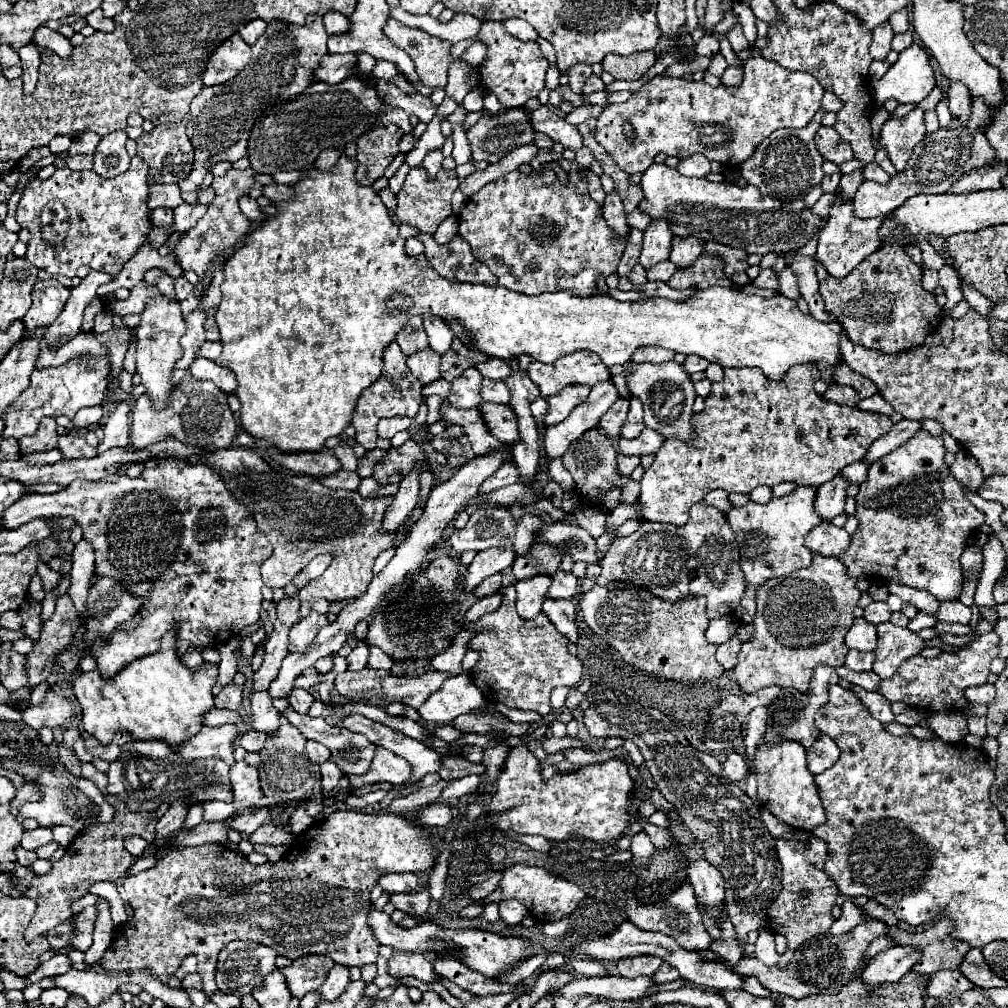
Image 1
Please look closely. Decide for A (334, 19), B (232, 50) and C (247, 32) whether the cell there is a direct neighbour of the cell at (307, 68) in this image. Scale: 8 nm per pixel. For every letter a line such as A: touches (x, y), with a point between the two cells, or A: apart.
A: touches (324, 26)
B: touches (234, 75)
C: touches (261, 34)

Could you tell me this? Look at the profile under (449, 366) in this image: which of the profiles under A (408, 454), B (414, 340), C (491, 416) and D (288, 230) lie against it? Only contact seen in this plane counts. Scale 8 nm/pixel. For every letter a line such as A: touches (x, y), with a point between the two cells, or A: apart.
A: apart
B: apart
C: apart
D: touches (476, 349)

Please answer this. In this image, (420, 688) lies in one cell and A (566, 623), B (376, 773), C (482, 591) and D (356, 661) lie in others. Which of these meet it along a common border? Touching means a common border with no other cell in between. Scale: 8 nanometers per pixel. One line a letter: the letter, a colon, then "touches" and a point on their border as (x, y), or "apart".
A: apart
B: apart
C: apart
D: touches (355, 670)

